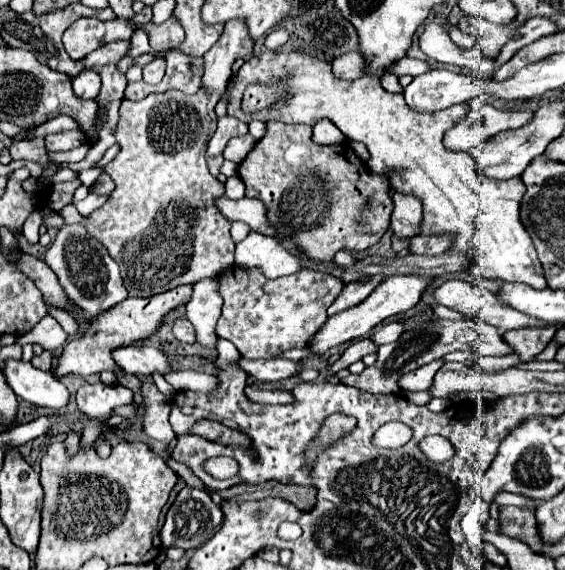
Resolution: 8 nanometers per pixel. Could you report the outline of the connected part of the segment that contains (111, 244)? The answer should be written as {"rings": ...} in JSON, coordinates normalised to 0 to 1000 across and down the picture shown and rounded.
{"rings":[[[400,40],[386,75],[358,96],[358,153],[343,167],[290,160],[269,163],[251,177],[219,174],[205,223],[212,268],[184,293],[184,300],[202,314],[205,332],[198,335],[191,356],[156,381],[145,381],[131,360],[117,360],[106,370],[120,395],[149,395],[156,412],[191,437],[191,447],[212,465],[212,482],[230,521],[269,521],[276,514],[290,514],[294,504],[350,496],[361,486],[386,486],[411,465],[414,423],[407,416],[407,388],[382,363],[382,349],[396,342],[396,321],[375,311],[365,293],[365,251],[379,237],[379,184],[400,160],[411,132],[411,111],[418,104],[435,104],[446,86],[450,72],[432,40]]]}

